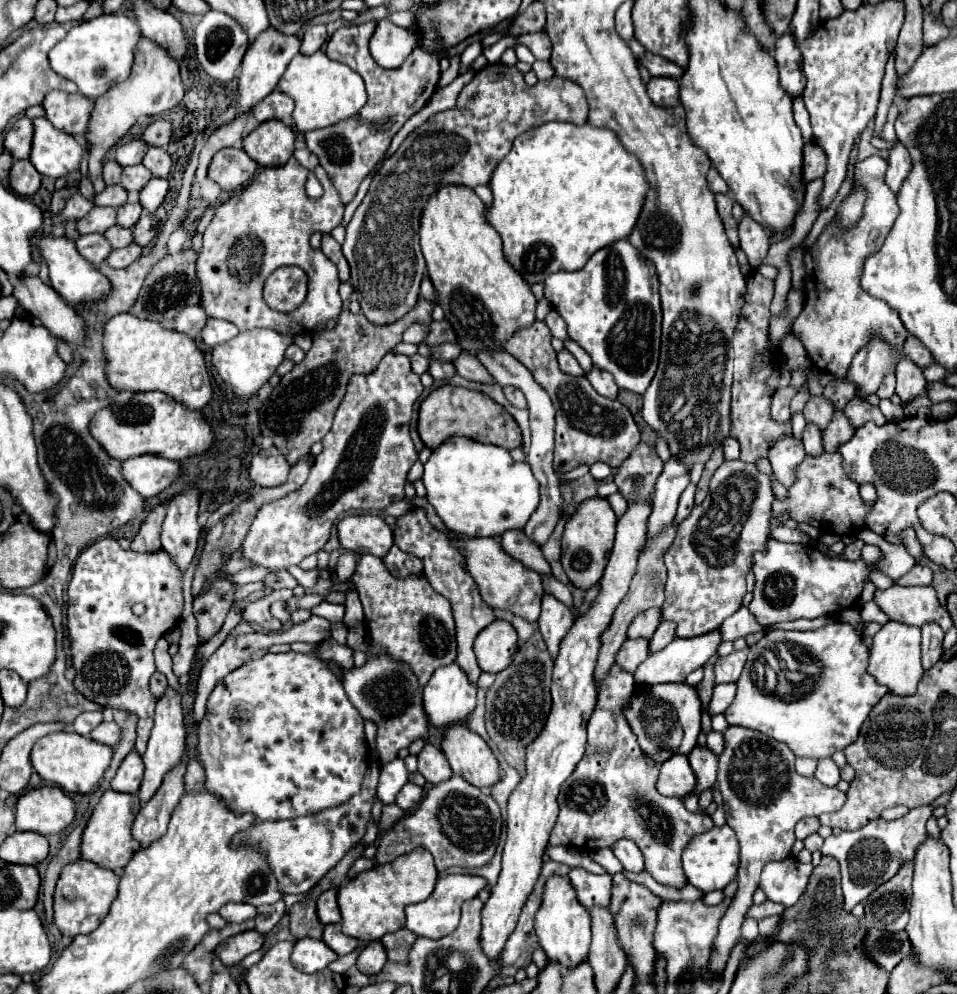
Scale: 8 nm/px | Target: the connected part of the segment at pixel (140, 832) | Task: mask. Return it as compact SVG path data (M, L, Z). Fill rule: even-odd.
M188 744L184 746L184 754L182 754L180 764L176 764L176 768L168 770L156 796L152 796L152 800L142 804L142 808L136 816L136 822L132 826L132 836L142 844L142 848L146 848L152 840L164 836L168 830L170 816L172 816L174 808L178 806L180 796L184 794L182 776L184 776L184 770L188 766L188 754L186 752L188 752Z

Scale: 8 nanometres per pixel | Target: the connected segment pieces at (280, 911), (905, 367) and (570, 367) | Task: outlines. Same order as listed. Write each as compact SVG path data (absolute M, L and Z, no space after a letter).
M278 900L270 906L264 906L264 908L258 908L258 914L256 914L256 932L262 932L262 934L268 934L278 922L280 918L284 916L284 902Z
M902 358L896 368L896 394L902 398L902 402L916 396L924 386L926 378L922 374L922 368L910 358Z
M566 350L558 352L558 366L568 376L584 376L584 370L580 368L578 360L570 352L566 352Z

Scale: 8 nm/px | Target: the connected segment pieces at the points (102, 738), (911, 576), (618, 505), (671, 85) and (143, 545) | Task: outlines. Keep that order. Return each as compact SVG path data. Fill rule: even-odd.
M102 722L90 732L90 738L106 746L116 746L116 740L120 740L120 728L116 728L114 722Z
M916 564L908 574L898 578L896 584L900 584L900 586L928 586L928 584L932 584L932 570L928 566Z
M614 492L614 494L610 494L608 496L608 502L610 502L610 506L614 508L614 512L616 512L616 516L622 516L624 514L624 508L626 508L626 498L620 494L620 492Z
M652 78L648 82L648 96L656 106L676 106L680 104L678 80L672 78Z
M158 504L158 506L150 508L146 512L146 518L144 518L138 534L130 542L130 548L136 552L150 552L150 550L160 548L160 528L162 528L164 516L166 516L166 504Z

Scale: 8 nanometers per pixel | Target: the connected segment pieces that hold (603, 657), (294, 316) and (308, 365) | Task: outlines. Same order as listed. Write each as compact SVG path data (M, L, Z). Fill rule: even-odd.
M676 522L668 524L662 528L660 536L652 538L648 542L648 548L644 548L644 554L640 554L640 560L638 560L638 572L636 576L632 578L632 584L630 584L630 592L628 596L618 604L616 612L614 612L614 620L608 628L608 632L604 632L604 644L600 648L600 660L598 660L598 666L596 666L596 684L604 678L604 672L608 672L608 668L614 664L614 658L616 658L616 652L620 650L620 646L624 644L624 640L628 638L626 636L626 630L630 626L630 622L644 610L652 608L652 606L660 606L664 602L664 584L666 584L666 566L664 566L664 552L670 548L670 544L674 542L676 538Z
M290 158L284 166L264 168L240 194L216 208L196 260L200 306L210 318L228 320L238 330L272 328L284 334L308 334L318 322L340 314L338 270L324 252L310 246L310 236L314 232L332 232L342 222L344 204L340 204L340 196L322 166L316 166L314 174L324 186L324 196L320 200L308 198L304 190L308 174L310 170ZM280 266L298 266L308 274L308 296L304 304L290 314L268 308L262 298L266 278Z
M418 300L412 312L390 326L374 326L362 314L342 312L340 322L332 332L324 332L314 336L312 348L306 358L282 376L280 384L272 390L268 400L260 410L260 430L264 436L270 436L274 446L286 456L286 460L294 466L300 456L310 452L314 442L320 442L322 436L332 426L332 418L336 408L340 406L346 384L354 374L370 374L382 356L400 342L402 332L412 324L424 320L424 324L432 322L432 304L426 300Z

